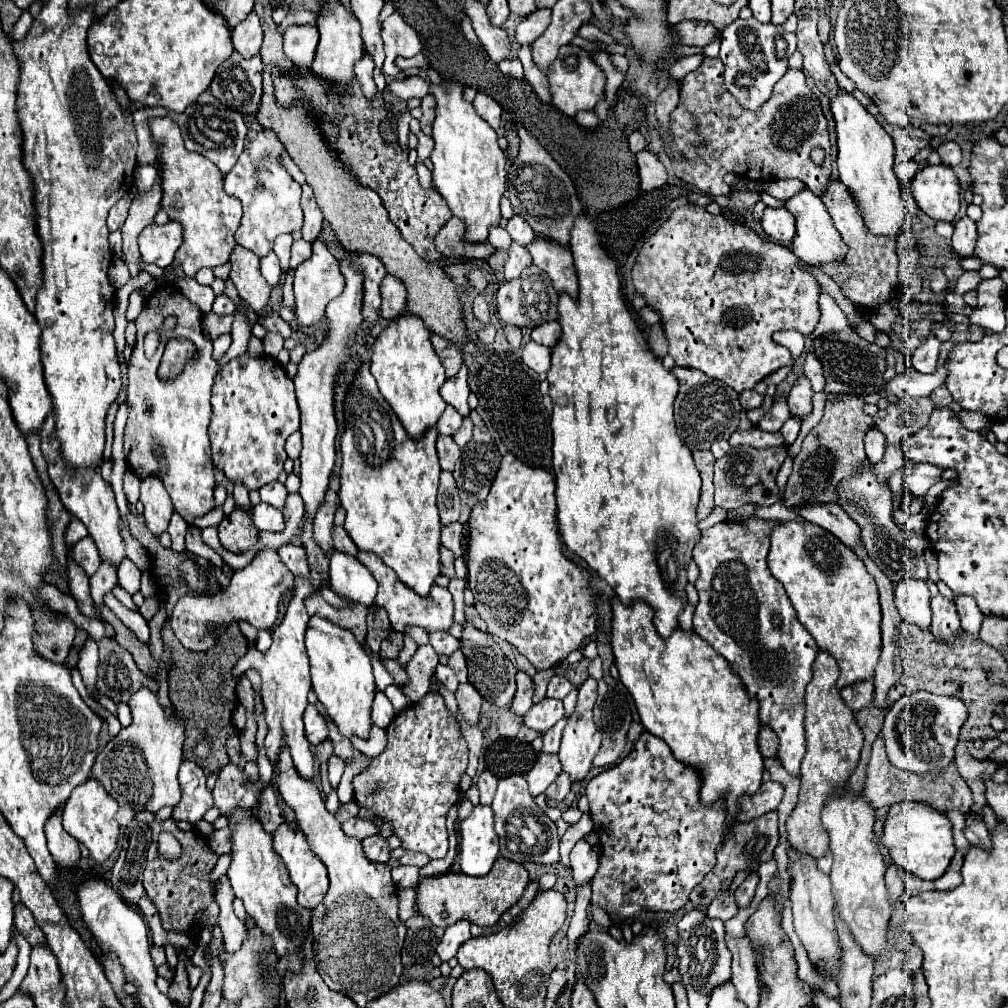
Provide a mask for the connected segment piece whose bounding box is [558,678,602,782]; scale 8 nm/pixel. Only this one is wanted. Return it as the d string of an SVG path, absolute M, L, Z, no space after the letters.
M588 678L588 680L578 688L576 710L574 710L572 718L568 718L568 722L566 722L566 728L564 728L564 734L562 734L560 752L558 752L558 758L560 758L560 762L562 762L562 768L570 774L572 782L580 782L580 780L586 778L588 770L592 768L592 758L596 756L596 752L598 752L598 748L600 748L602 734L600 734L600 730L596 728L594 718L592 718L594 702L596 702L596 680L594 680L594 678Z

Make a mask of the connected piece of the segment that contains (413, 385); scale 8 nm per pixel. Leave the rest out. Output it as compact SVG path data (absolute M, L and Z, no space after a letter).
M400 314L392 320L374 340L370 358L372 376L378 382L380 394L398 414L402 426L412 438L420 438L428 426L436 426L446 404L438 394L440 386L446 382L444 366L430 342L430 330L414 314Z

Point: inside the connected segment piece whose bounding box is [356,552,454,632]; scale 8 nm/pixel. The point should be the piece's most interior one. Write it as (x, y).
(405, 608)

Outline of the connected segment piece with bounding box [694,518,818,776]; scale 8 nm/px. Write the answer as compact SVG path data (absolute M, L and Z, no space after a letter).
M748 518L748 520L744 520L744 522L720 522L720 524L716 524L716 526L712 526L712 528L708 528L708 530L702 532L700 540L698 540L696 546L694 546L694 562L698 564L698 570L700 570L700 576L698 576L698 580L696 580L696 584L694 584L694 588L696 588L696 592L698 592L698 604L696 604L696 610L694 610L694 632L700 634L700 638L704 638L710 646L714 646L716 652L722 654L722 656L730 662L730 666L734 668L734 672L742 678L742 682L744 682L748 694L750 694L752 698L756 698L758 704L760 704L760 710L758 710L760 722L766 724L766 726L770 726L770 728L776 732L776 736L780 738L778 760L784 764L784 768L786 768L790 774L800 776L800 774L798 774L798 770L800 770L800 758L804 758L804 688L806 688L806 684L808 684L810 678L812 678L812 662L814 662L814 658L816 658L818 646L816 646L814 638L810 636L810 632L808 632L808 630L800 624L800 620L796 618L796 612L794 612L790 600L786 598L784 586L782 586L782 584L770 574L770 570L768 570L766 556L768 556L768 550L770 550L770 530L772 530L774 524L776 524L776 522L772 522L772 520Z

